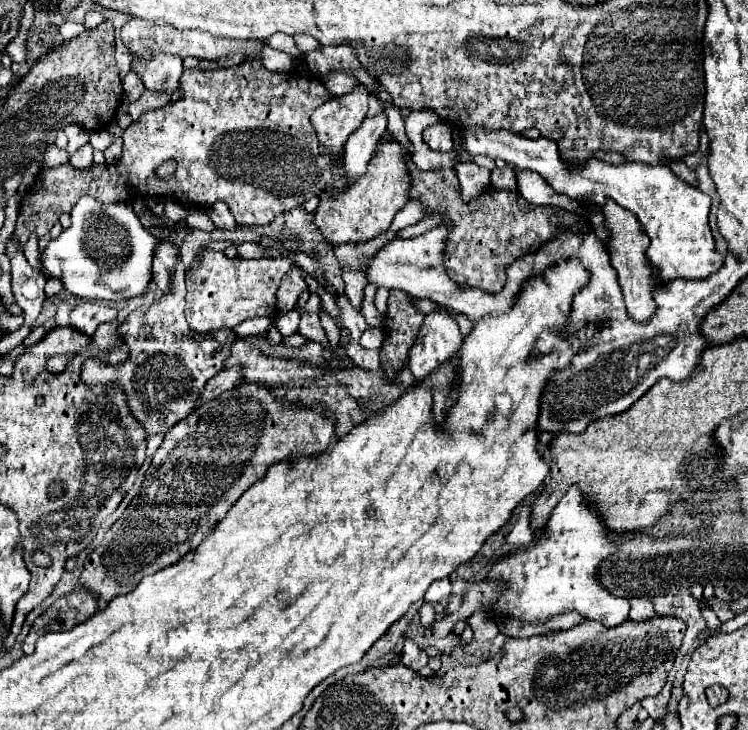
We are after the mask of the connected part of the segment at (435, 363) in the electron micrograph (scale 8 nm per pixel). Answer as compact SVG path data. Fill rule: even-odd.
M434 309L424 317L424 325L408 353L408 367L418 381L438 369L458 353L462 333L448 309Z

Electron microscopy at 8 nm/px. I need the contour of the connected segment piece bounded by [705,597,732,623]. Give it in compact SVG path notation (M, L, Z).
M716 597L705 599L705 601L716 613L722 623L732 619L732 601L723 602L718 600Z

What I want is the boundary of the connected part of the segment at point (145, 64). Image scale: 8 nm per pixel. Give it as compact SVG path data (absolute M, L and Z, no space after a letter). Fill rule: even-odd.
M154 55L150 61L142 61L138 57L132 59L132 71L140 75L148 91L172 93L178 89L180 75L184 71L182 59L178 55Z

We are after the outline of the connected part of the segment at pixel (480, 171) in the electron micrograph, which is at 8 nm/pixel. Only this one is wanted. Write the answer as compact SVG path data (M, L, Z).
M476 163L460 165L456 175L460 179L462 201L472 201L490 187L490 171L486 167L478 167Z

